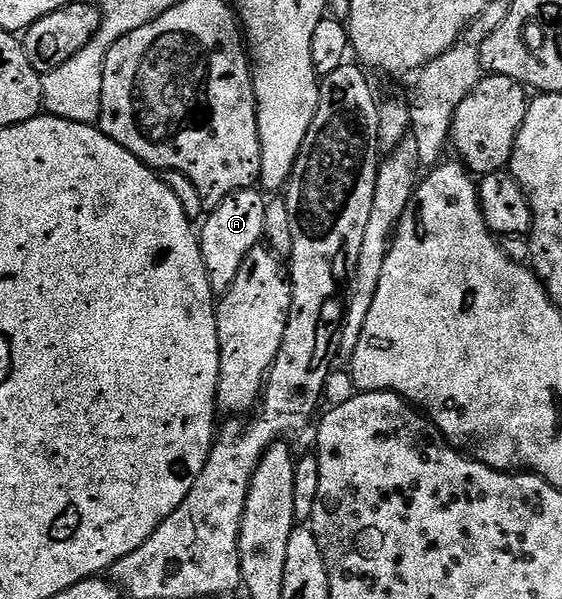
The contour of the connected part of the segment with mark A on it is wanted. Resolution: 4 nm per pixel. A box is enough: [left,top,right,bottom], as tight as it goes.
[198,189,267,297]

